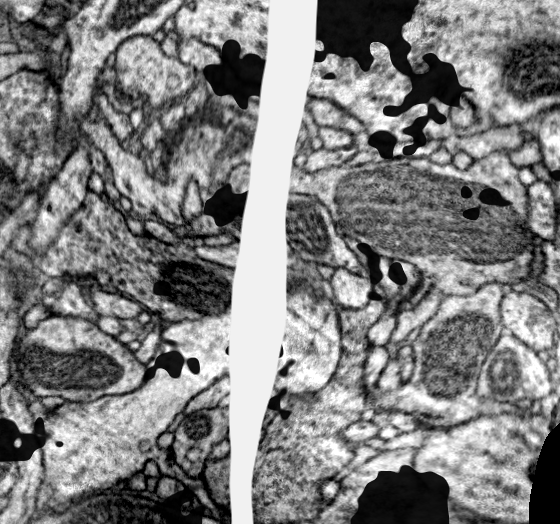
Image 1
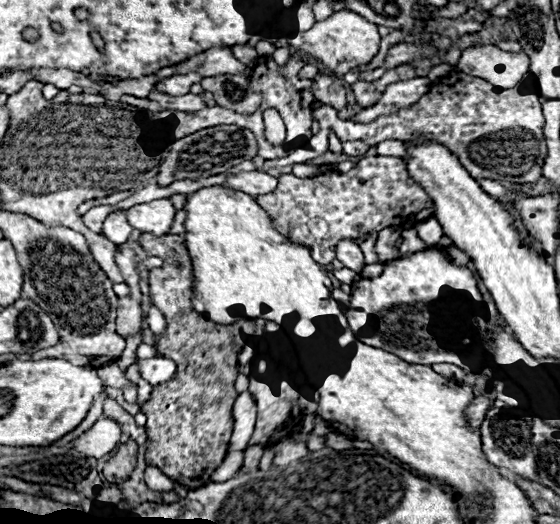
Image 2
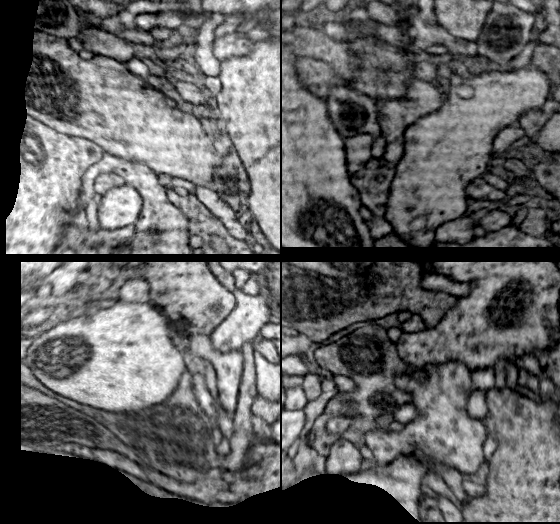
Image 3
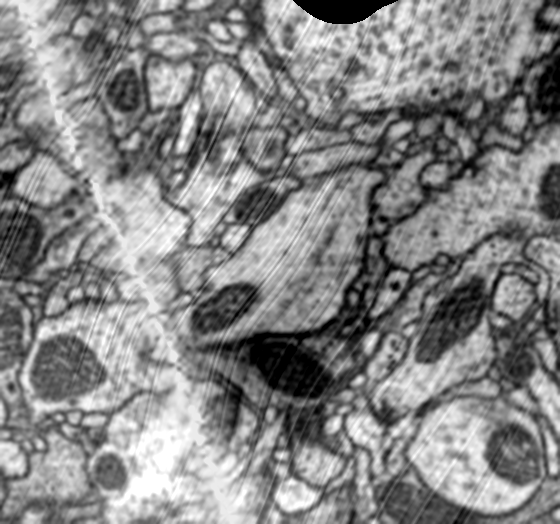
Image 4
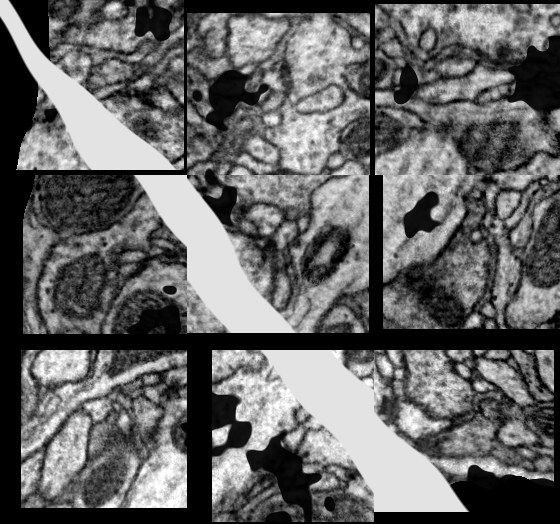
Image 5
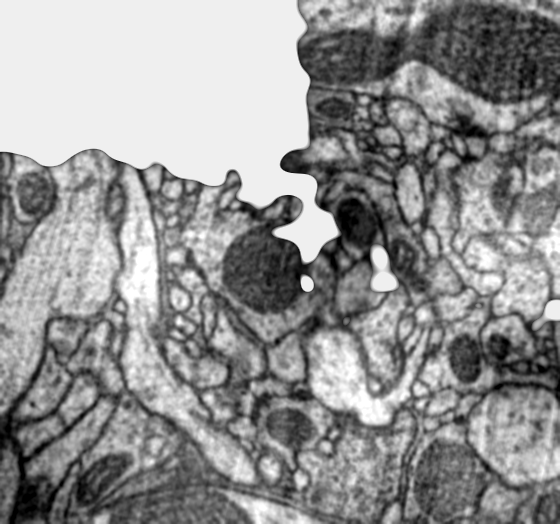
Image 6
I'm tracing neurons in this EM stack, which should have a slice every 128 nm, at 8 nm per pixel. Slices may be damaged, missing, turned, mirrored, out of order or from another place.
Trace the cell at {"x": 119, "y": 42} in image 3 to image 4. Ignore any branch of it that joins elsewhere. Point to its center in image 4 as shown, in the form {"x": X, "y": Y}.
{"x": 515, "y": 115}

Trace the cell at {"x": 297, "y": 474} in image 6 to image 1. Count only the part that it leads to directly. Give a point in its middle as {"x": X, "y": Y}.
{"x": 89, "y": 444}

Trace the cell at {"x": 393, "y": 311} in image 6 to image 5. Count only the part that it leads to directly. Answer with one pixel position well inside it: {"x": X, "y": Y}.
{"x": 430, "y": 304}

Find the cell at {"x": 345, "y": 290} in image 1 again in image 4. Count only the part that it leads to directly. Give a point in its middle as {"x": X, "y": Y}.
{"x": 505, "y": 195}

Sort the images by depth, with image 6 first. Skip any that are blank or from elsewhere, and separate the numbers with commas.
6, 1, 2, 5, 4, 3

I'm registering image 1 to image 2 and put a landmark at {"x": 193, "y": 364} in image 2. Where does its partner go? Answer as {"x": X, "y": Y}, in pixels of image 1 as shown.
{"x": 305, "y": 425}

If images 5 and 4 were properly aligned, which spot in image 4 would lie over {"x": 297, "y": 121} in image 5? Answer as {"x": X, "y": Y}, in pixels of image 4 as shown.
{"x": 200, "y": 194}

